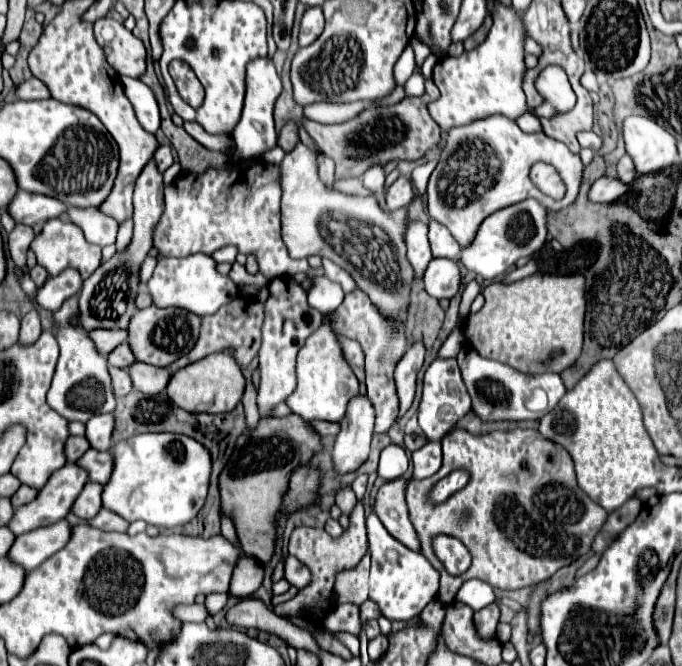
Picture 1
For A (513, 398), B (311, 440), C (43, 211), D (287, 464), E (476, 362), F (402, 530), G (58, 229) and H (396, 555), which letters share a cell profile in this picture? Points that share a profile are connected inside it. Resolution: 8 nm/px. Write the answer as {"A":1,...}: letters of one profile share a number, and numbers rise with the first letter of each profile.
{"A":1,"B":2,"C":3,"D":2,"E":1,"F":4,"G":5,"H":6}

